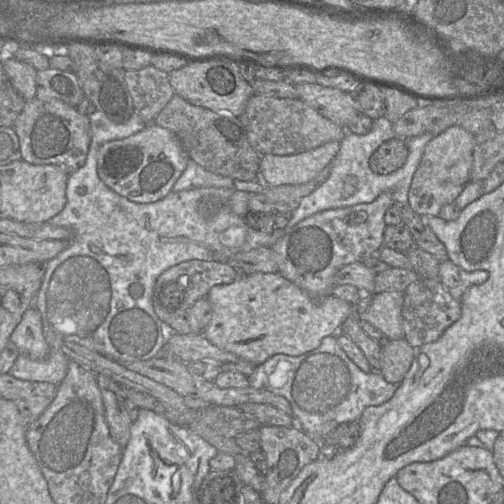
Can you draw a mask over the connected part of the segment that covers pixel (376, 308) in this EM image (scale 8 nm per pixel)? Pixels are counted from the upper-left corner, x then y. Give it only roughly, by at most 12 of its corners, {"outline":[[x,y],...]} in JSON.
{"outline":[[404,292],[373,294],[359,314],[389,340],[404,338]]}

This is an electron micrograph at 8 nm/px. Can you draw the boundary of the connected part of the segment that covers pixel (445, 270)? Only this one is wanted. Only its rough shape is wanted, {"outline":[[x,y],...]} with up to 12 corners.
{"outline":[[450,260],[439,265],[438,280],[459,302],[487,271],[467,272]]}

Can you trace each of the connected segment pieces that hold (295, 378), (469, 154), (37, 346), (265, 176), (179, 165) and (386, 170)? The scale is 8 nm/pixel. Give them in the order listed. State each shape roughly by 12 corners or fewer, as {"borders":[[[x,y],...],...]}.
{"borders":[[[335,335],[300,356],[273,355],[250,387],[289,401],[318,444],[399,386],[363,372]],[[454,125],[427,143],[408,192],[438,216],[471,179],[475,137]],[[36,306],[25,311],[10,337],[20,355],[48,356],[42,316]],[[340,142],[300,154],[262,155],[270,187],[307,183],[332,162]],[[154,123],[103,143],[97,174],[115,193],[153,203],[189,157]],[[405,140],[383,142],[369,159],[379,175],[401,168],[409,155]]]}

